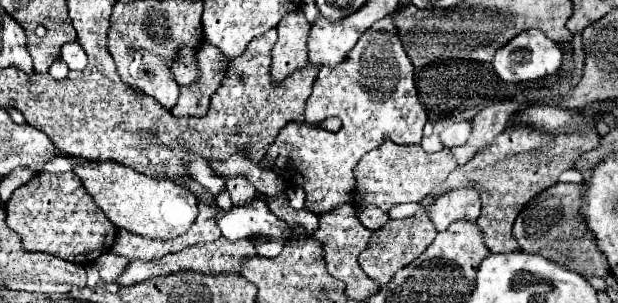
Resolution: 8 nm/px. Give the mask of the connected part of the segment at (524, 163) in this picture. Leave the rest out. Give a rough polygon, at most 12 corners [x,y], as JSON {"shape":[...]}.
{"shape":[[506,128],[420,202],[478,188],[492,252],[520,250],[512,224],[580,154],[586,130],[546,142]]}

